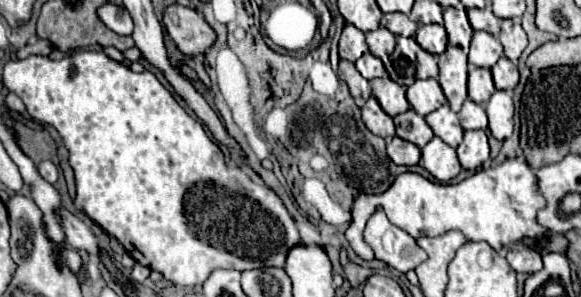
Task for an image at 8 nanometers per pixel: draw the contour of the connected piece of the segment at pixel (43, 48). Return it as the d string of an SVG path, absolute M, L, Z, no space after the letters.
M36 40L34 44L26 44L24 48L20 48L16 54L18 58L28 58L32 54L38 54L38 56L48 56L52 52L52 44L48 40Z

